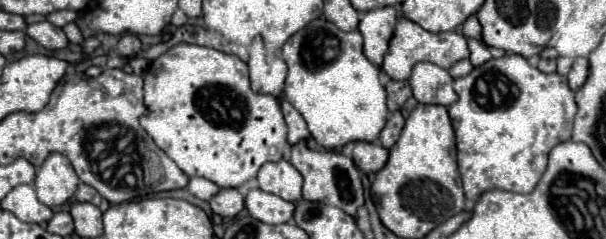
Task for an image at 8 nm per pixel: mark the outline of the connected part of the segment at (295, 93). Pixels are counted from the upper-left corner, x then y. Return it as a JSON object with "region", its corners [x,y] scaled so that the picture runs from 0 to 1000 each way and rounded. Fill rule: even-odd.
{"region":[[[535,67],[492,126],[465,192],[475,268],[469,343],[472,418],[498,477],[512,569],[531,619],[564,619],[581,586],[620,594],[637,519],[637,377],[627,351],[627,285],[597,226],[597,142],[568,134]]]}

